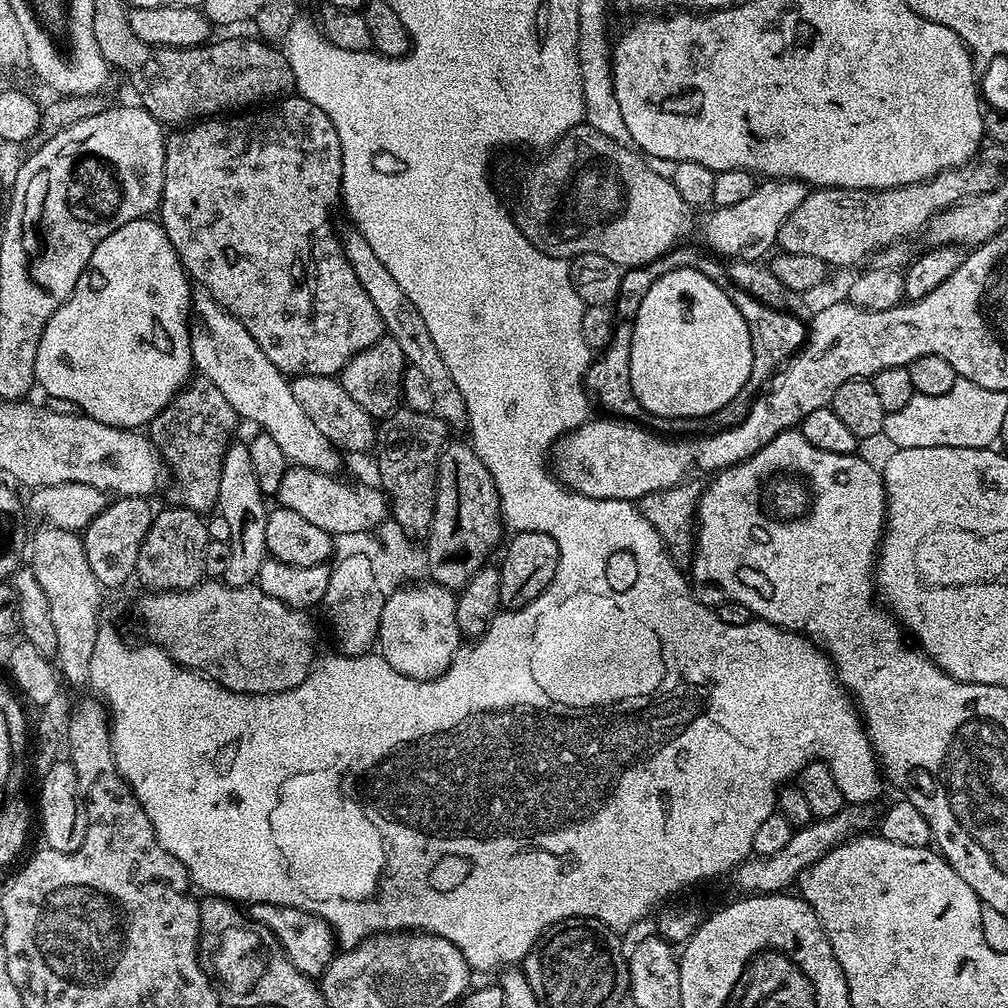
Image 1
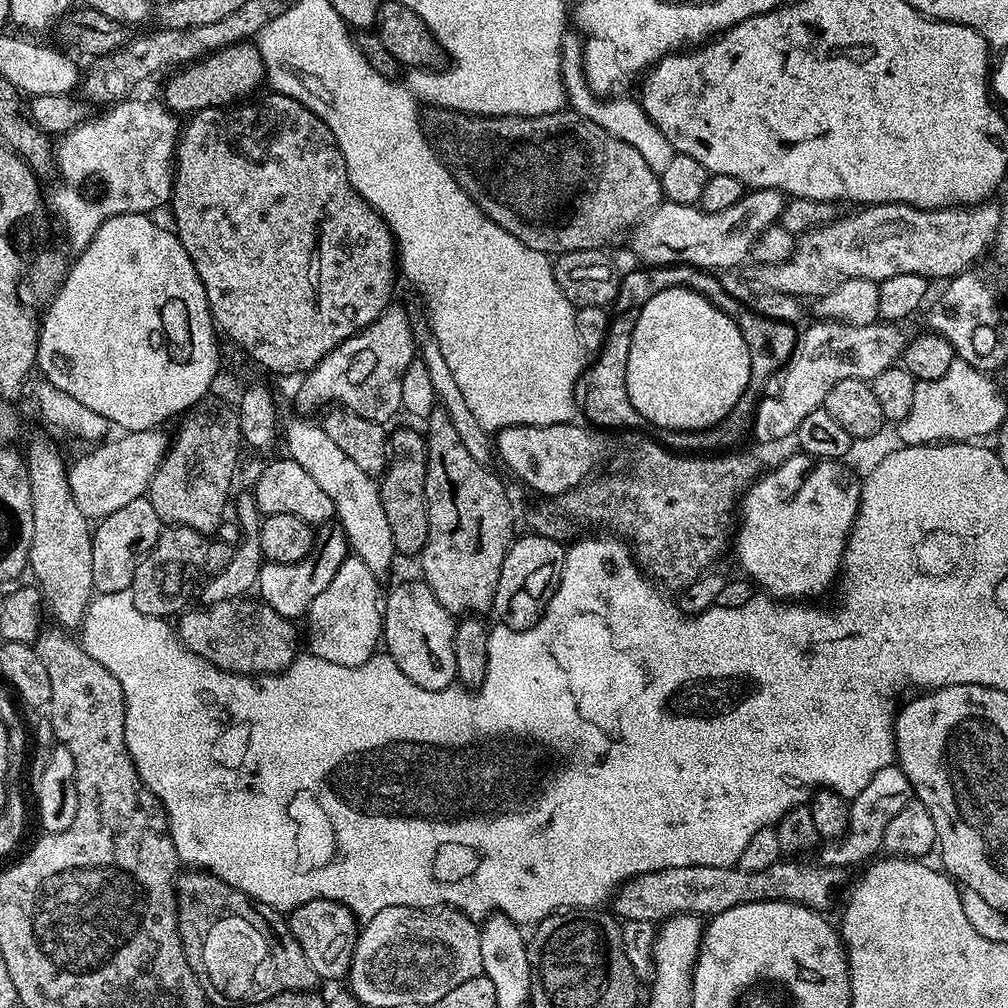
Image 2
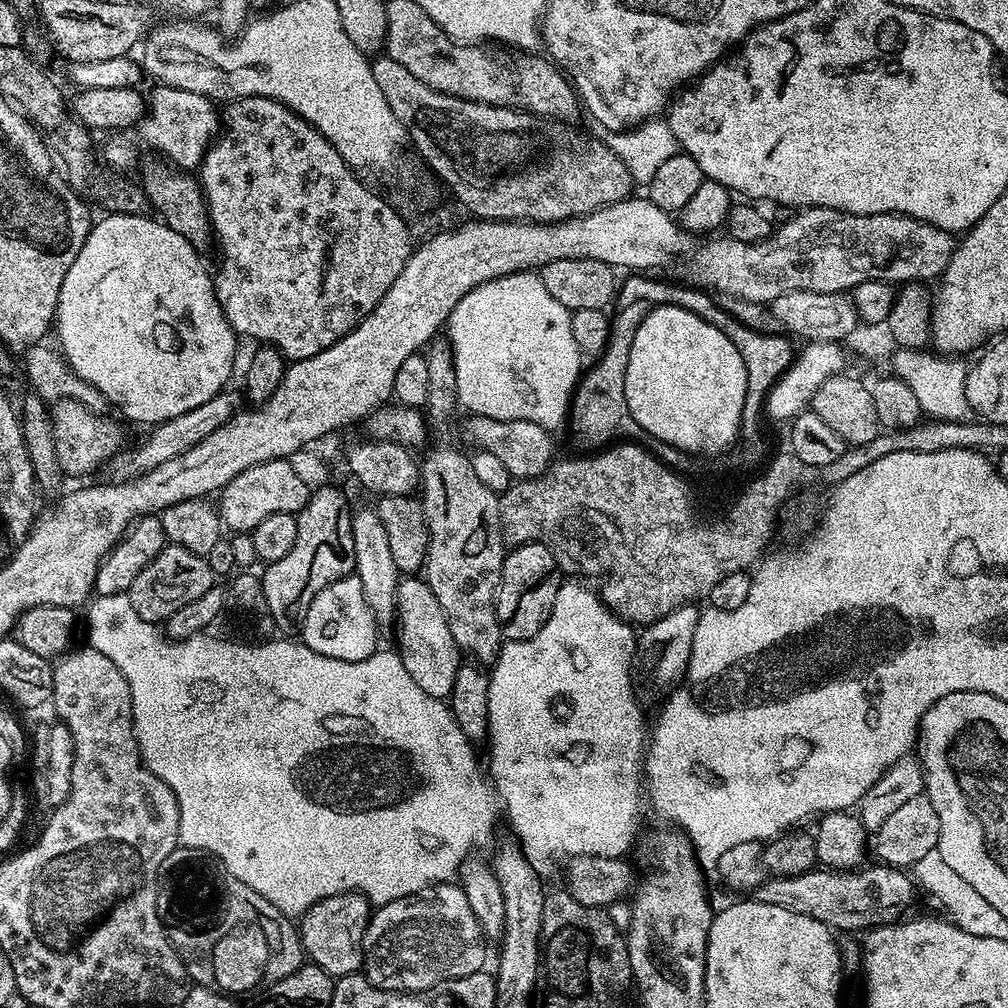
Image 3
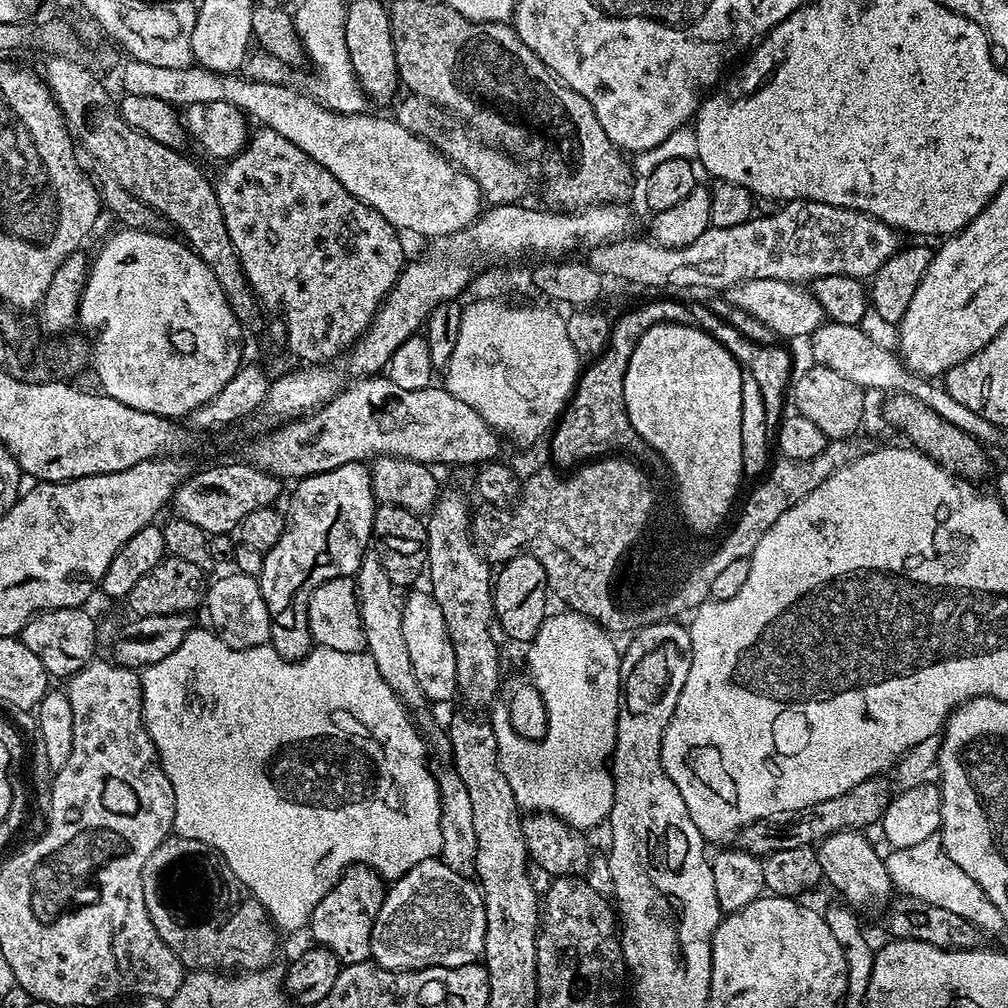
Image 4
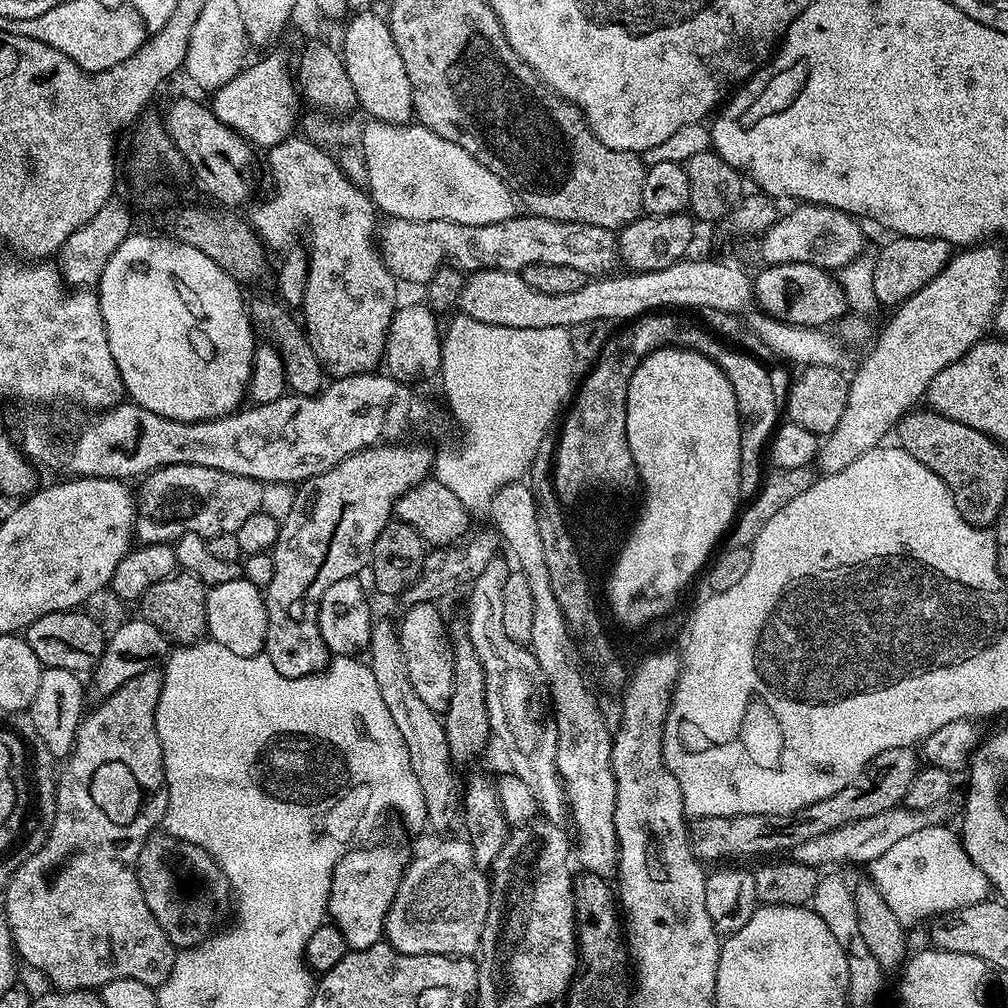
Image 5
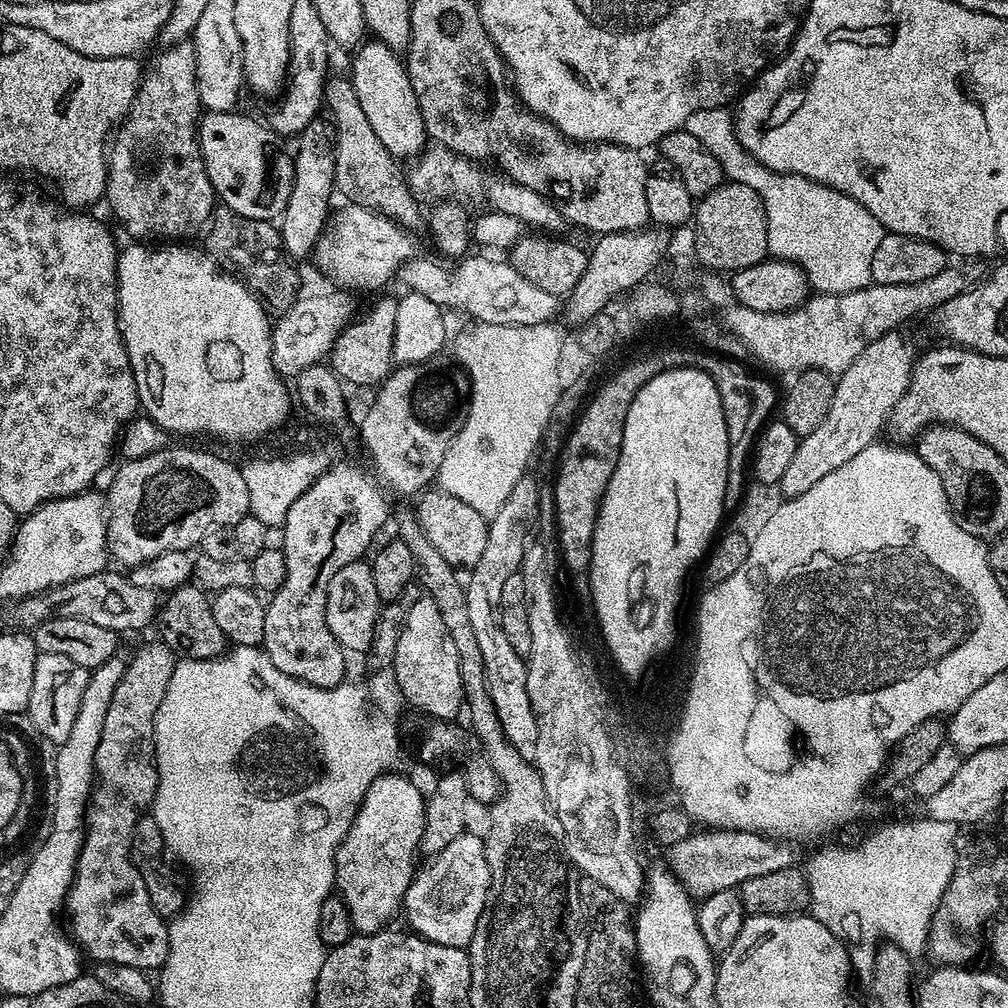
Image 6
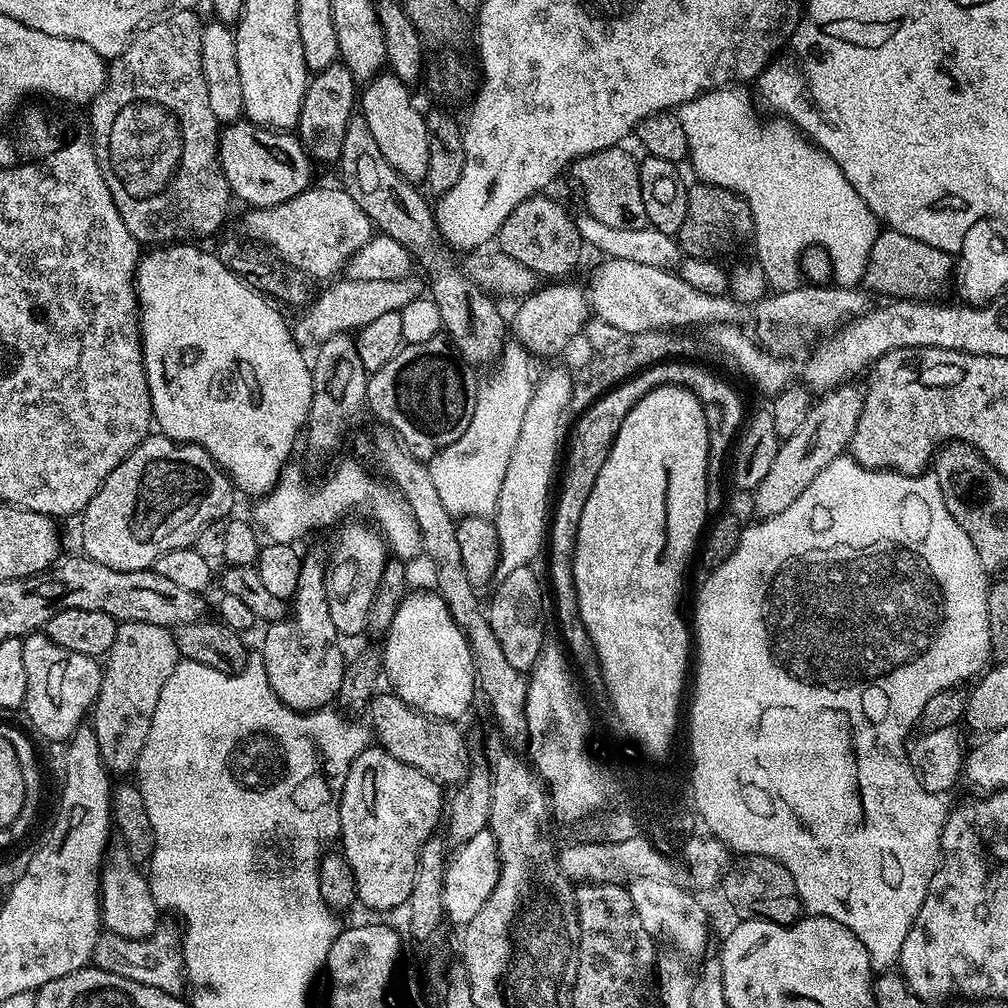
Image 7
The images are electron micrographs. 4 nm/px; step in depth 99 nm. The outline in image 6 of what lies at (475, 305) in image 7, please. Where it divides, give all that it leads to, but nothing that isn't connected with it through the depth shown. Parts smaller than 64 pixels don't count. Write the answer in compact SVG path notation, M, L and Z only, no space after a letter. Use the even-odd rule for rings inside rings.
M333 75L325 84L324 104L336 134L336 192L344 195L345 201L380 212L409 230L423 225L426 216L423 211L420 213L421 201L409 188L396 157L386 150L386 146L382 146L378 134L374 134L347 75Z

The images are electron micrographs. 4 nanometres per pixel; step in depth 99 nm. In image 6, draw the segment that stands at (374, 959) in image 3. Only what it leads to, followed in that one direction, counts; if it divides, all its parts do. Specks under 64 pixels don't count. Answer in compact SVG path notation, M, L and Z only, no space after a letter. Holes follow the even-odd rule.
M466 830L446 850L442 850L437 856L427 861L424 869L417 871L412 877L410 886L404 895L402 916L408 919L407 927L421 936L423 940L429 940L442 946L454 946L467 949L470 938L474 938L474 926L478 926L478 918L486 906L488 893L484 891L484 884L476 880L476 848L484 848L484 844L476 844L477 833Z

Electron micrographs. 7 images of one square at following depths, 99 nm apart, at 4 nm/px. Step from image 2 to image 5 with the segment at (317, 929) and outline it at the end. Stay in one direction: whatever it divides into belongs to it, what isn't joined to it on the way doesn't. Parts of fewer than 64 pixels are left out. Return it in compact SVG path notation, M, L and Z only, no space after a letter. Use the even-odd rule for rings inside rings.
M372 846L354 848L337 862L332 871L330 894L328 895L328 916L331 923L336 925L342 938L346 938L349 949L354 952L366 950L366 946L374 946L384 940L384 919L387 918L390 906L398 894L398 886L402 882L406 867L402 849L368 847Z

